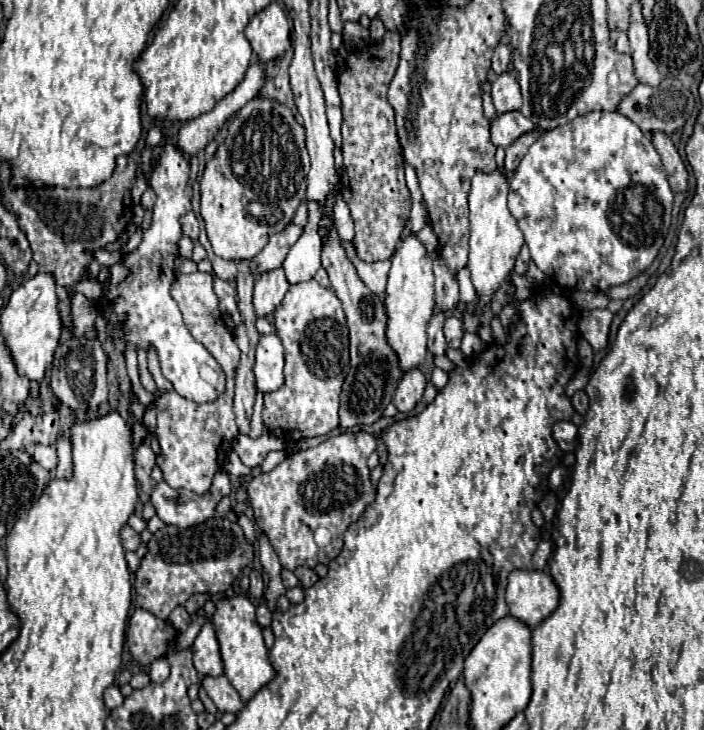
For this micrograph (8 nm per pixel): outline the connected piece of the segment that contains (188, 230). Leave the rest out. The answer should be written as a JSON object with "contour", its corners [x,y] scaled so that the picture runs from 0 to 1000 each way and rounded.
{"contour":[[[266,289],[257,300],[257,311],[260,311],[260,319],[268,322],[274,330],[283,325],[283,305],[280,305],[280,297],[274,289]]]}

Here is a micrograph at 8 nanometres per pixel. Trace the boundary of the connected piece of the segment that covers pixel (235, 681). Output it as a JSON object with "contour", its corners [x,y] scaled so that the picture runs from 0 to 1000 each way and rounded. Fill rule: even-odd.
{"contour":[[[337,815],[331,821],[317,821],[308,826],[303,856],[308,864],[311,884],[314,884],[320,927],[328,933],[342,960],[351,963],[374,938],[379,938],[391,927],[391,916],[382,905],[382,895],[379,895],[379,886],[371,870],[371,859],[362,851],[362,829],[345,815]]]}

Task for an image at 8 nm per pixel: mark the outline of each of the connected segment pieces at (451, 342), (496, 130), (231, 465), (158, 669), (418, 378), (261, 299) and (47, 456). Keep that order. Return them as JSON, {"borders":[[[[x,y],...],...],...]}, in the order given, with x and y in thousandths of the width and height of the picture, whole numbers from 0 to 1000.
{"borders":[[[[638,432],[635,440],[632,440],[632,464],[635,464],[635,475],[652,475],[655,473],[655,462],[658,462],[658,442],[652,434],[646,432]]],[[[720,152],[697,166],[697,193],[706,201],[723,201],[734,188],[760,174],[740,152]]],[[[328,618],[328,621],[322,623],[320,645],[322,645],[322,648],[328,648],[328,651],[354,651],[354,648],[357,648],[357,642],[354,642],[354,640],[345,640],[345,634],[339,632],[339,626],[337,626],[337,621],[334,621],[334,618]]],[[[223,903],[212,914],[212,927],[214,927],[217,936],[232,936],[240,927],[240,908],[237,908],[237,903]]],[[[581,505],[572,514],[572,519],[561,536],[561,544],[558,544],[561,558],[575,566],[587,563],[587,558],[601,547],[604,527],[607,527],[607,522],[604,522],[601,511],[595,505]]],[[[402,366],[371,374],[362,385],[362,399],[359,399],[362,432],[374,434],[374,432],[388,429],[393,415],[402,412],[411,393],[413,393],[413,388],[408,390],[408,379],[405,379]]],[[[55,610],[55,612],[50,612],[47,629],[58,640],[64,640],[67,645],[75,645],[81,640],[81,621],[78,621],[78,612],[75,610]]]]}

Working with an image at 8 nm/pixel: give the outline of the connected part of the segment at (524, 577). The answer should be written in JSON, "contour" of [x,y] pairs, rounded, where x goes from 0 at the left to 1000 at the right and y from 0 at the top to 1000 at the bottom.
{"contour":[[[732,779],[720,790],[720,832],[729,845],[760,859],[780,845],[794,826],[794,804],[786,790],[763,779]]]}

